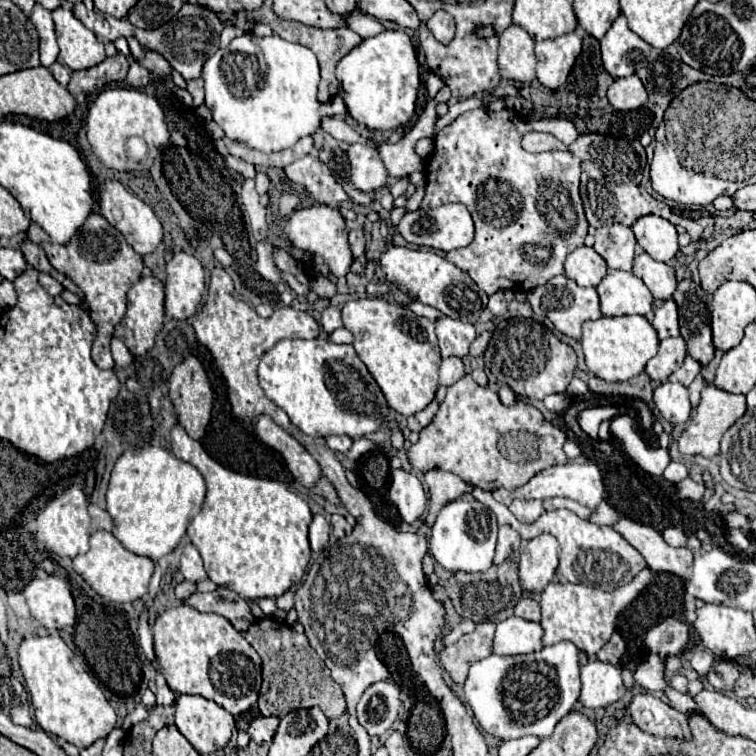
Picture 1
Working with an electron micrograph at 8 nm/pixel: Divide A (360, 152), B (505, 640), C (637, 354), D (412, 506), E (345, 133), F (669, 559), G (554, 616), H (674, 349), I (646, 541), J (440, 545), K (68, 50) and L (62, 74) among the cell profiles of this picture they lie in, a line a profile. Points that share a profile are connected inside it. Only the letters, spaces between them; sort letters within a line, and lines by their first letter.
A
B
C
D
E
F I
G
H
J
K
L

